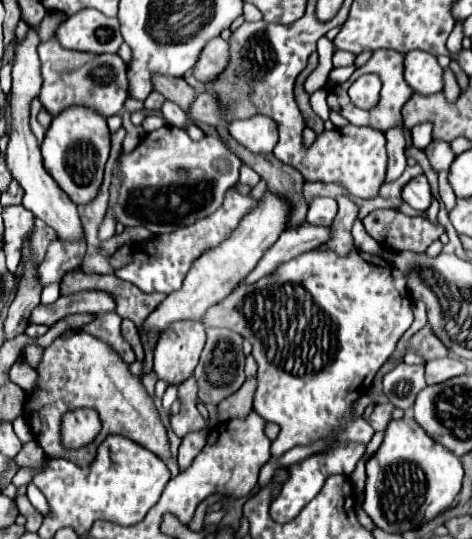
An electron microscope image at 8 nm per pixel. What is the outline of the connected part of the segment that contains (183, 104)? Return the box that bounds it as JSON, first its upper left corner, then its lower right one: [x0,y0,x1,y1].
[154,78,196,112]

